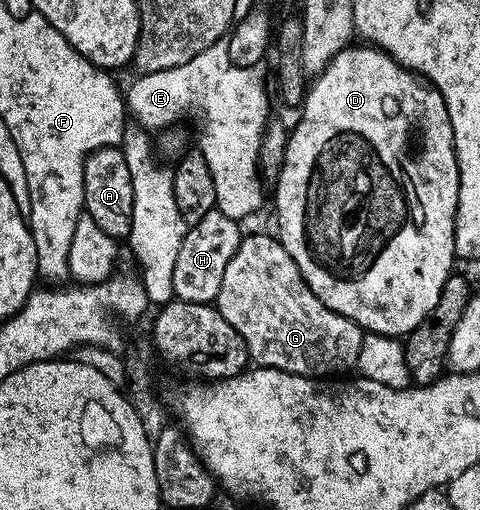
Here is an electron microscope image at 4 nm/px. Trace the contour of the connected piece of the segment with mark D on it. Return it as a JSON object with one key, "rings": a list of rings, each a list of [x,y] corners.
{"rings":[[[356,43],[344,49],[338,55],[334,55],[332,62],[307,86],[304,103],[299,113],[300,122],[294,127],[291,126],[284,162],[280,168],[280,174],[274,179],[274,185],[276,185],[276,225],[280,228],[278,239],[284,244],[286,251],[290,251],[290,259],[294,259],[294,263],[298,263],[298,271],[302,271],[302,279],[306,279],[310,291],[314,291],[314,295],[318,295],[318,299],[322,299],[322,303],[326,303],[326,307],[330,307],[330,311],[350,319],[355,325],[369,333],[384,333],[386,336],[394,338],[407,335],[412,332],[414,327],[418,327],[418,323],[422,323],[422,319],[426,319],[426,315],[430,315],[430,311],[434,311],[434,307],[438,303],[438,295],[442,295],[442,287],[446,283],[446,279],[452,276],[454,272],[452,261],[457,260],[456,248],[454,247],[454,227],[456,226],[456,212],[458,211],[460,172],[458,171],[458,159],[454,151],[454,131],[450,127],[446,103],[442,99],[442,95],[436,90],[435,85],[425,81],[423,77],[413,73],[411,69],[405,69],[403,65],[399,65],[388,53],[384,53],[381,49],[367,43]]]}

